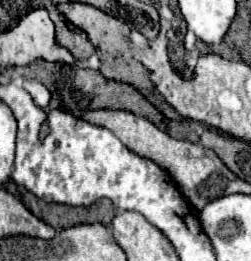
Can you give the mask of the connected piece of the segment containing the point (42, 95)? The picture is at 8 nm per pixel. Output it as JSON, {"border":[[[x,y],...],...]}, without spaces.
{"border":[[[24,80],[22,86],[30,92],[30,96],[34,98],[34,102],[40,106],[40,108],[46,108],[48,102],[50,102],[50,92],[46,90],[46,86],[42,82],[36,82],[36,80]]]}

